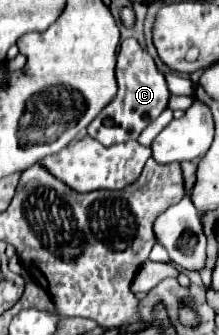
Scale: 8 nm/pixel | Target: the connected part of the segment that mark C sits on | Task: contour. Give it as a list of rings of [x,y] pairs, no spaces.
[[[125,39],[121,43],[115,73],[119,83],[119,91],[115,99],[87,127],[87,133],[105,147],[125,143],[129,139],[137,139],[141,131],[165,111],[169,95],[171,95],[163,73],[159,73],[159,69],[155,67],[153,57],[135,39]]]

